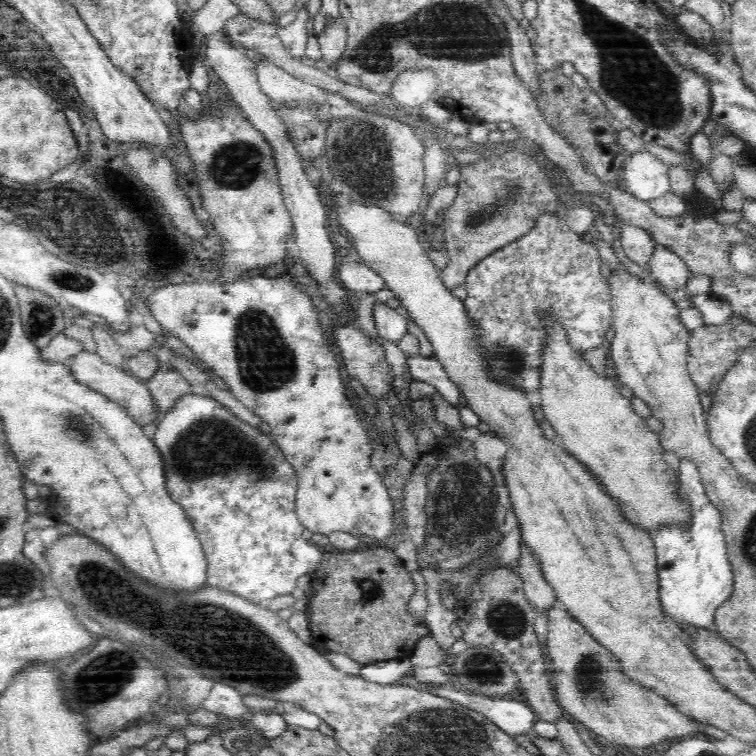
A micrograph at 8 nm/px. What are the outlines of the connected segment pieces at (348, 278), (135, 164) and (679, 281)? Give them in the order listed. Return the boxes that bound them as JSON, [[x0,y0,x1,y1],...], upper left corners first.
[[339,258,385,293],[126,143,206,238],[644,244,692,289]]

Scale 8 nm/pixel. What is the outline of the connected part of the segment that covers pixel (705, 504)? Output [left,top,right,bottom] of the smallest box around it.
[649,455,735,636]

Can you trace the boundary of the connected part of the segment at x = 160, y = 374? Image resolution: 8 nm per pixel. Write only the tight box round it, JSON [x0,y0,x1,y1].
[145,363,191,430]

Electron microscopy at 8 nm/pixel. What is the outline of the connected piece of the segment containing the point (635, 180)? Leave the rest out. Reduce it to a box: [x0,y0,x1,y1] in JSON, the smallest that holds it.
[620,152,671,202]

